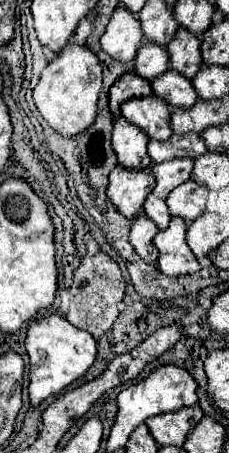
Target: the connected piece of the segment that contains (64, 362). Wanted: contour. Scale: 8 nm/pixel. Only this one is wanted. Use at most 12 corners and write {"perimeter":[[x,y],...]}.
{"perimeter":[[61,313],[33,321],[29,401],[39,407],[93,365],[95,339]]}

